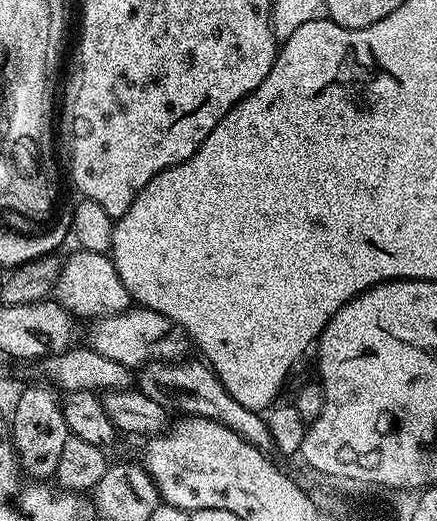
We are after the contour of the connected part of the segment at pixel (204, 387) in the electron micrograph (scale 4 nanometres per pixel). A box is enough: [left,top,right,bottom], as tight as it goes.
[138,361,273,453]

